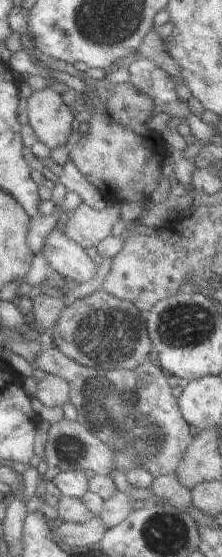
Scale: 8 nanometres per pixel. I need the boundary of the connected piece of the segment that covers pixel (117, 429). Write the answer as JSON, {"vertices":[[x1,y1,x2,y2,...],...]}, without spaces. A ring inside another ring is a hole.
{"vertices":[[43,346,31,366,67,382,68,402,77,412,75,421,109,446,117,471,124,474,141,466,153,478,174,473,192,437,179,413,177,398,171,394,168,375,159,366,147,359,133,369,87,367,63,356,53,346]]}

